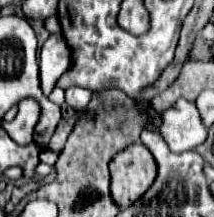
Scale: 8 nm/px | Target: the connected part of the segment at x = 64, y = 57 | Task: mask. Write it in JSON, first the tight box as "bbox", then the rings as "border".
{"bbox":[40,38,70,96],"border":[[[48,38],[40,50],[40,88],[48,96],[56,86],[56,78],[70,66],[70,50],[66,50],[64,38]]]}

